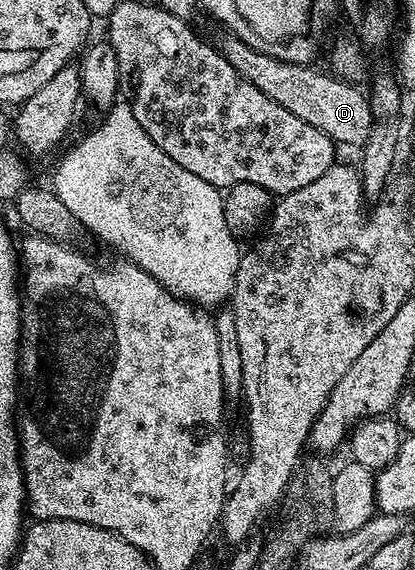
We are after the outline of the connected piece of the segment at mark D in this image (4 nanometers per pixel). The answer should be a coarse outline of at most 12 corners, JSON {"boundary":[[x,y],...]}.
{"boundary":[[253,50],[218,51],[242,79],[338,144],[373,128],[356,84]]}

